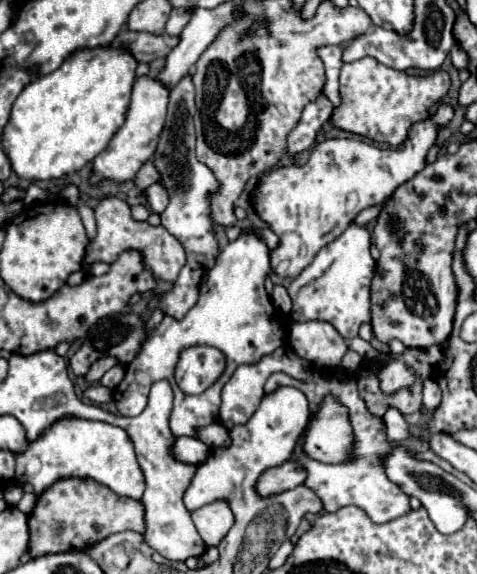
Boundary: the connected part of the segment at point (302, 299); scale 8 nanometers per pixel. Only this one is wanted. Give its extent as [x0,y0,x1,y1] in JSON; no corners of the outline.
[288,223,376,339]

